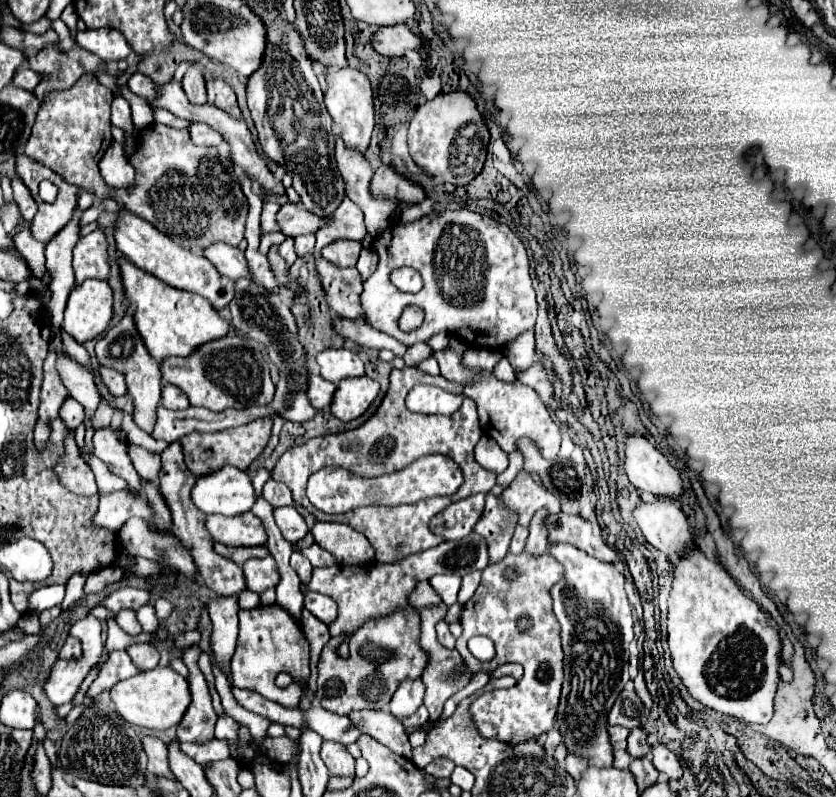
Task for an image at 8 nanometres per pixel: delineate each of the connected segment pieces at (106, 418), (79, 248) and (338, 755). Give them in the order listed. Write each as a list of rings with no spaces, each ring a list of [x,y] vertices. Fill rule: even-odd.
[[[101,400],[91,419],[92,427],[99,427],[99,425],[107,427],[107,425],[110,425],[111,423],[112,416],[113,409],[107,404],[106,401]]]
[[[97,229],[89,235],[83,235],[79,243],[73,247],[73,271],[75,283],[83,283],[85,279],[109,279],[109,243],[105,237],[105,229]]]
[[[323,741],[321,755],[323,755],[323,761],[327,763],[327,769],[331,775],[339,775],[339,777],[355,775],[355,759],[345,749],[345,745],[335,743],[335,741]]]

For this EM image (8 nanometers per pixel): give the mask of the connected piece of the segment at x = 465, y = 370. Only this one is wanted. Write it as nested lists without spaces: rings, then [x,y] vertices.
[[[453,335],[449,339],[449,345],[443,351],[433,351],[433,357],[437,359],[437,363],[441,367],[441,375],[449,381],[461,383],[465,387],[465,397],[469,397],[477,403],[479,421],[481,421],[483,431],[489,437],[493,437],[505,453],[515,451],[515,441],[519,437],[531,437],[539,445],[539,449],[543,451],[545,457],[557,457],[559,443],[561,443],[561,431],[559,431],[557,423],[551,419],[551,413],[549,413],[547,405],[539,399],[539,395],[531,387],[527,387],[519,381],[505,383],[505,381],[499,381],[489,371],[465,367],[463,365],[465,349],[467,349],[467,343]]]

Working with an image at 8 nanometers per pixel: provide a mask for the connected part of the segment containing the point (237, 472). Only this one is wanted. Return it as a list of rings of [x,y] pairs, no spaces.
[[[225,465],[217,473],[199,477],[191,491],[193,503],[205,515],[217,513],[233,517],[247,513],[257,497],[259,495],[253,489],[251,475],[233,465]]]

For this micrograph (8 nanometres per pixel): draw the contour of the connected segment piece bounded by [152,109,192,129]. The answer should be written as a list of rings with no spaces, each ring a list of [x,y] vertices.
[[[152,109],[152,113],[155,119],[155,122],[162,123],[174,128],[188,128],[192,123],[191,121],[184,120],[176,117],[171,112],[165,109]]]

